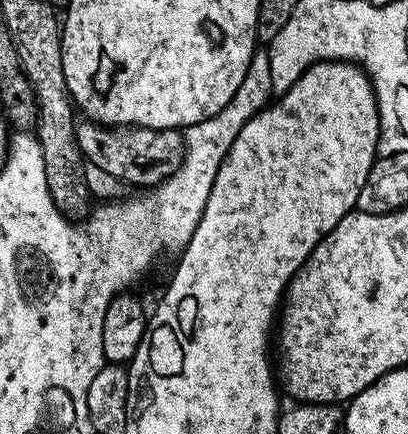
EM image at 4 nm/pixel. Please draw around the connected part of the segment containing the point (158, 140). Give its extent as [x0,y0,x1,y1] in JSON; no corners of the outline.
[76,120,184,188]

